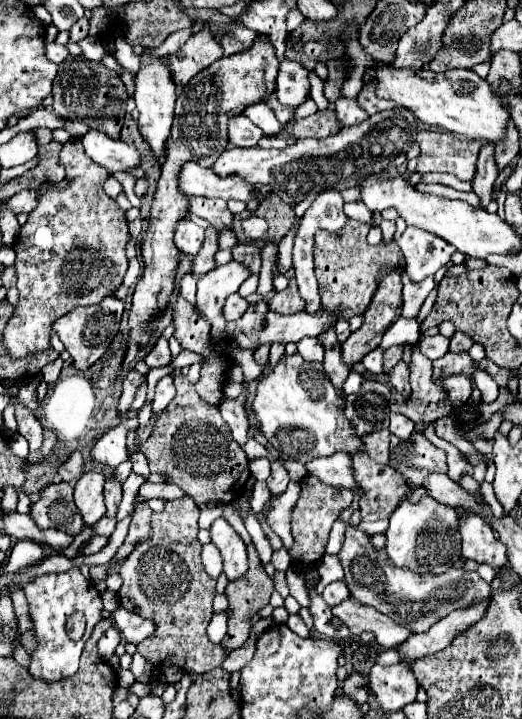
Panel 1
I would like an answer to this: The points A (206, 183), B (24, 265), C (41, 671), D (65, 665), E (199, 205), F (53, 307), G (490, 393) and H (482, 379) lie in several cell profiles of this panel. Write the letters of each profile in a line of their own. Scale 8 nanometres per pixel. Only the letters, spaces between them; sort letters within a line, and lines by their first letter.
A
B F
C D
E
G H

